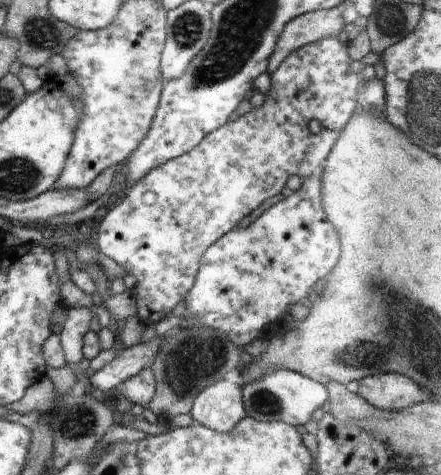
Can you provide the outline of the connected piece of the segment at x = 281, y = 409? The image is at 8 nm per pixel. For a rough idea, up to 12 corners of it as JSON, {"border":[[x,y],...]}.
{"border":[[284,369],[242,386],[248,417],[305,425],[322,382]]}

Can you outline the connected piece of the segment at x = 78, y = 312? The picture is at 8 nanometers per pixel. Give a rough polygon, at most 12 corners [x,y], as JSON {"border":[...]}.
{"border":[[69,307],[59,334],[65,359],[79,364],[93,314]]}

